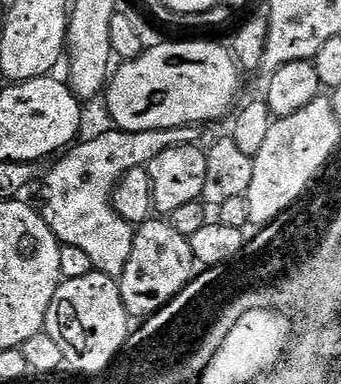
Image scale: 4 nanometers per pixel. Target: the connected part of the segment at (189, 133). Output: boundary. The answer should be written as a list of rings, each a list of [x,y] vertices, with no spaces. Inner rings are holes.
[[[177,126],[171,130],[148,132],[109,129],[95,138],[88,139],[87,142],[79,141],[71,145],[47,174],[45,171],[40,182],[40,213],[61,245],[81,248],[87,256],[92,256],[92,264],[97,273],[117,280],[122,277],[124,264],[128,264],[128,256],[132,256],[135,227],[125,222],[116,212],[114,185],[129,170],[137,166],[146,166],[168,148],[195,145],[199,141],[199,127]]]

